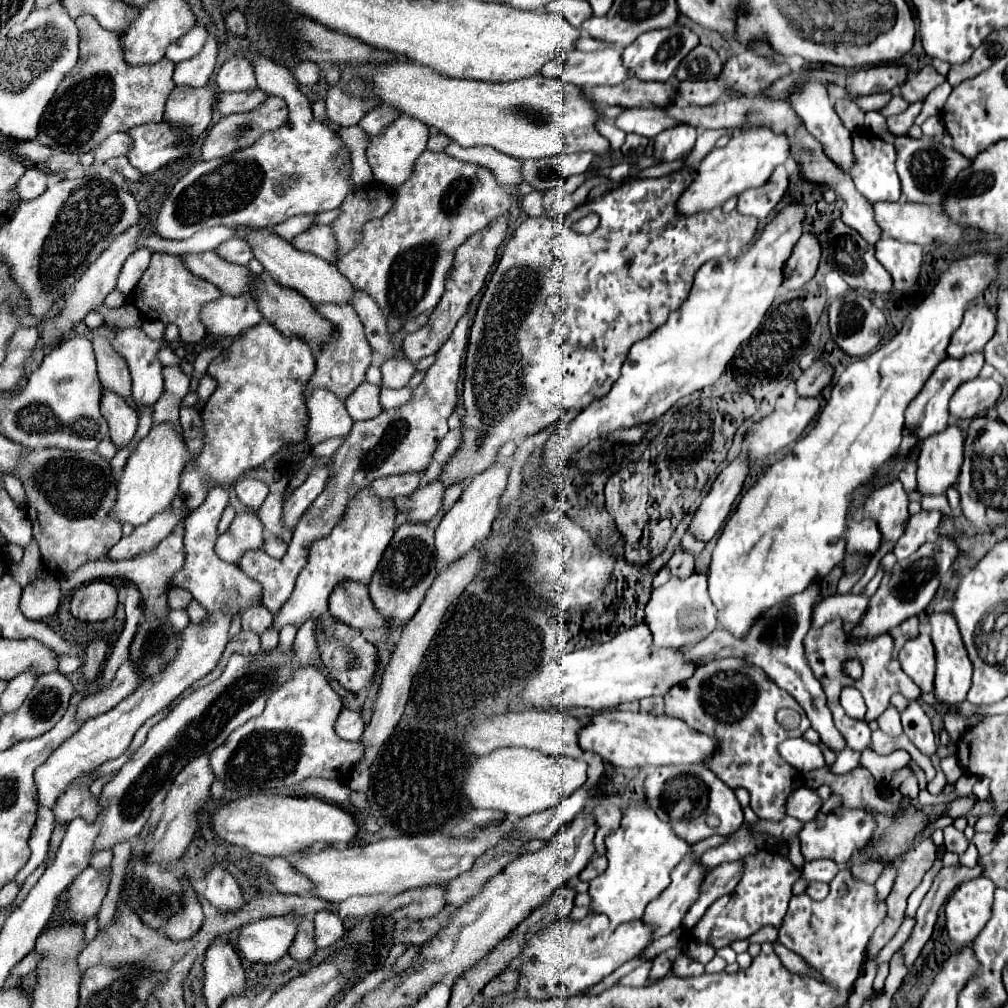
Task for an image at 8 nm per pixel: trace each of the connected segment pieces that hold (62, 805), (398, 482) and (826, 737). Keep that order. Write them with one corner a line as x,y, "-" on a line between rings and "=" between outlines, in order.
86,773
84,777
78,777
78,781
72,781
72,787
68,787
52,807
56,821
60,823
70,823
76,817
82,817
84,821
92,823
96,821
100,813
100,803
98,797
90,793
90,785
94,781
96,773
=
406,473
406,475
390,475
372,481
370,489
380,499
396,499
400,495
410,495
418,487
420,475
418,473
=
810,585
804,593
794,595
792,599
788,599
786,603
780,603
776,607
772,607
768,613
764,613
756,625
752,627
750,635
746,639
734,639
730,633
726,633
724,629
716,629
712,631
704,641
696,643
694,647
690,647
684,653
686,661
692,661
696,667
704,665
706,661
712,659
724,659
724,657
740,657
744,661
750,661
752,665
762,667
768,677
772,677
772,681
786,689
798,703
800,707
806,711
812,729
820,733
822,743
834,751
842,751
846,747
844,737
838,733
838,729
832,723
832,713
826,705
826,695
822,691
820,681
816,681
808,659
804,657
804,637
810,629
810,619
812,619
812,605
814,605
814,597
820,593
820,585

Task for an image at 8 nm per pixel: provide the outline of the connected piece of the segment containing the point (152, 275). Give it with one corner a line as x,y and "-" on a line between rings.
154,253
150,267
144,271
134,289
134,305
140,309
144,321
162,321
164,325
174,323
180,327
180,339
184,343
198,343
202,337
206,337
206,329
200,323
200,309
220,295
222,293
218,287
192,275
180,255

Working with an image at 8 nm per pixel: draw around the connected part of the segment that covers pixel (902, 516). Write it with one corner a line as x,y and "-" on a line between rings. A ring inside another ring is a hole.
892,481
888,485
876,487
864,505
852,509
852,519
870,517
876,521
882,541
896,543
904,533
904,525
908,521
908,495
900,481

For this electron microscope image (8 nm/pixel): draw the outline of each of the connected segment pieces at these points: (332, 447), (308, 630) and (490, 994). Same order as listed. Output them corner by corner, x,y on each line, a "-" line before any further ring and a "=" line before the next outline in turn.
328,439
328,441
322,441
318,447
312,447
312,455
316,455
316,457
332,457
342,443
344,443
344,439
=
310,619
302,625
302,629
298,629
296,639
294,639
294,649
296,649
296,657
300,661
300,665
304,667
312,667
318,665
316,661
316,639
314,639
314,625
318,619
=
504,971
498,977
494,977
482,989
482,995
484,995
484,999
494,999
494,997
500,997
500,995
514,993
516,987
518,987
518,973
516,971

